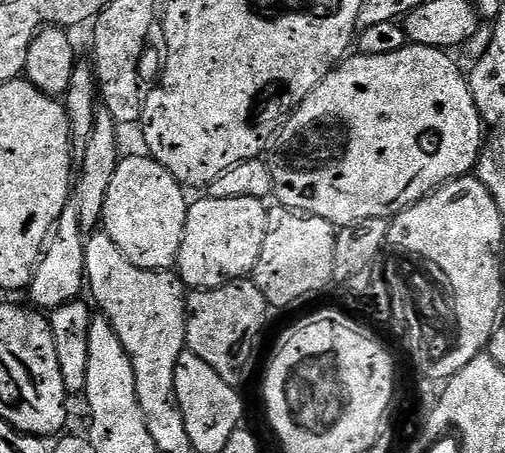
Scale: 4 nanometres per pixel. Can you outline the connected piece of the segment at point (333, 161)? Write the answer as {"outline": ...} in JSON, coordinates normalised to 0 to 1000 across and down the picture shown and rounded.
{"outline":[[[806,99],[784,117],[760,117],[758,121],[709,117],[703,119],[703,130],[699,126],[679,130],[661,155],[650,161],[650,170],[642,170],[634,188],[626,188],[626,196],[618,196],[618,205],[610,205],[606,221],[594,234],[584,236],[580,254],[560,272],[558,287],[550,291],[531,342],[543,402],[541,437],[556,455],[572,457],[574,464],[592,470],[642,479],[642,488],[675,506],[713,497],[731,483],[770,488],[794,470],[802,457],[830,448],[840,433],[865,422],[877,404],[933,384],[947,366],[947,344],[952,342],[958,322],[958,305],[954,307],[958,274],[943,241],[943,223],[931,203],[925,168],[883,121],[889,119],[881,110],[863,104]]]}

